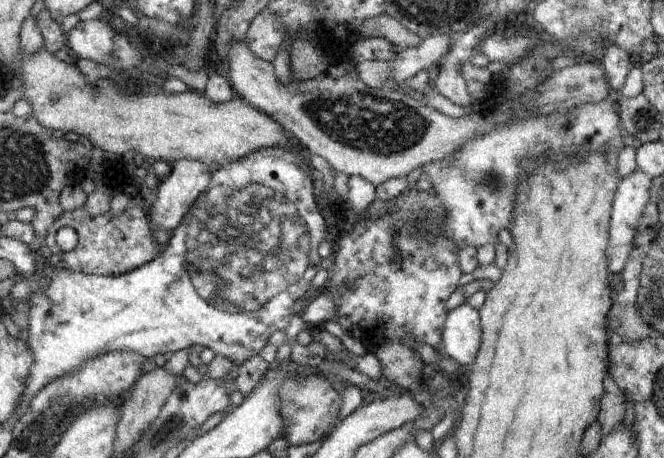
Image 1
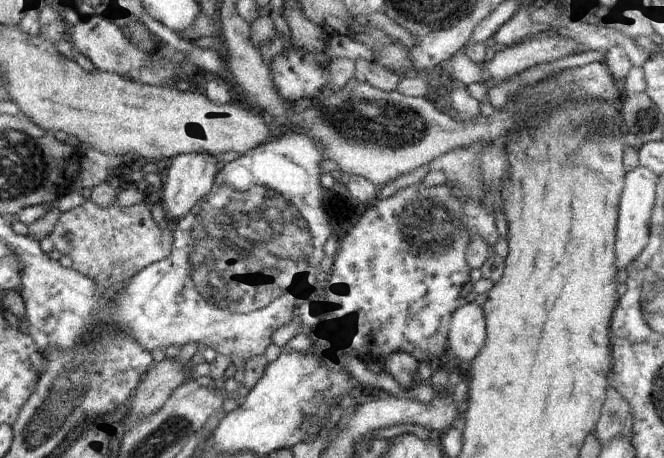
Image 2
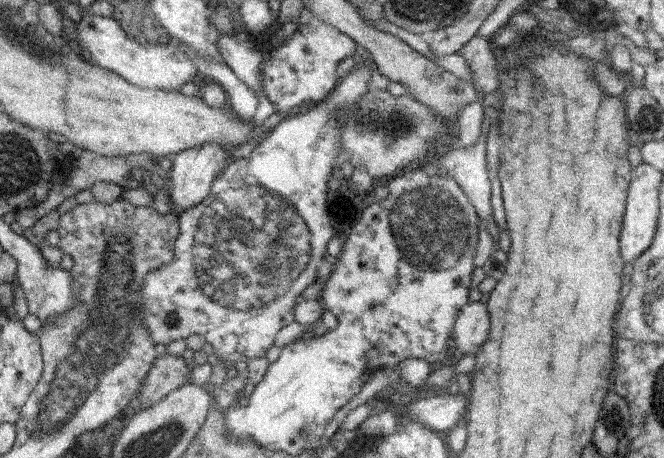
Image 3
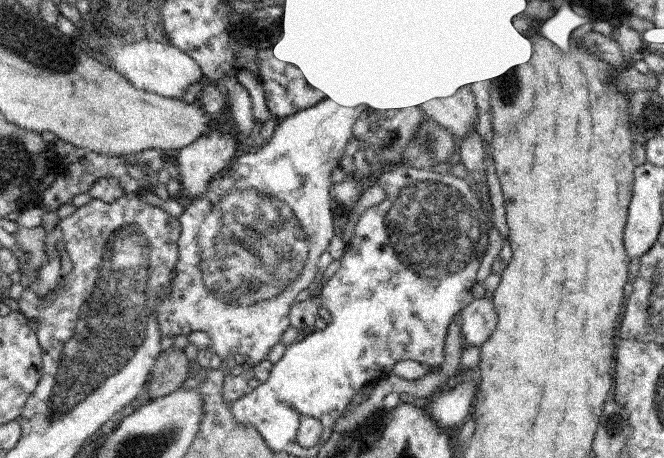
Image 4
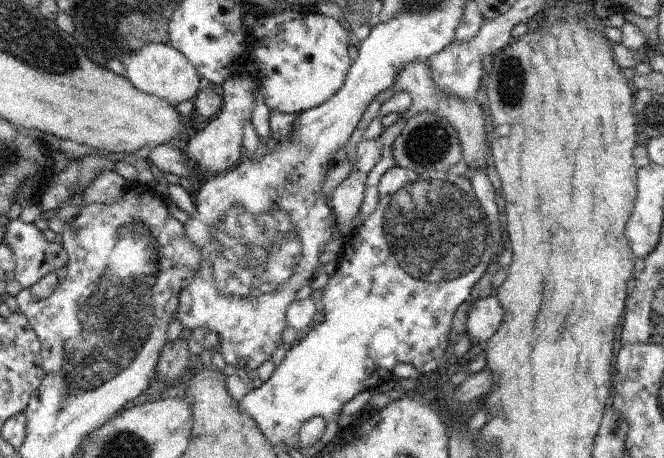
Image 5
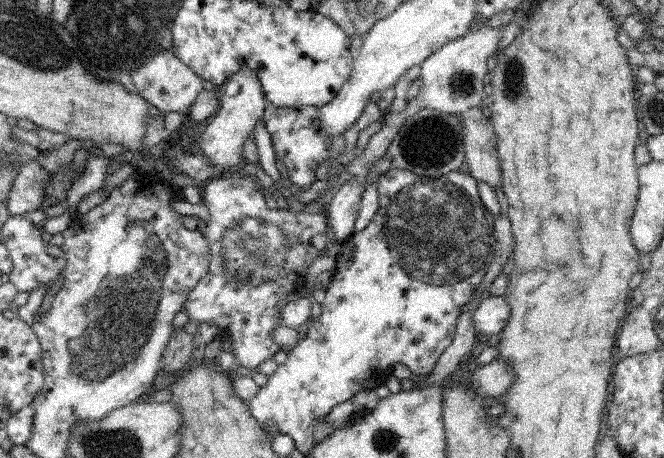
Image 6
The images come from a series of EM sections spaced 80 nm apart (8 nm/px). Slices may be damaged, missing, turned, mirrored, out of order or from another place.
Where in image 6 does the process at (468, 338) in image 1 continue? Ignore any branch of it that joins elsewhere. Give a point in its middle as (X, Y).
(492, 316)

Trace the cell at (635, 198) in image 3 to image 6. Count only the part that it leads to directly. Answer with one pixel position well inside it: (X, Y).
(658, 181)

